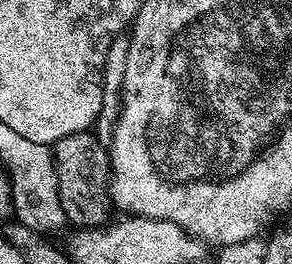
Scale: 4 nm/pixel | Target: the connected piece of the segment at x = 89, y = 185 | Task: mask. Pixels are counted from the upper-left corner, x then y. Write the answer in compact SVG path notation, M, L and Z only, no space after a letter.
M92 130L71 133L59 140L58 143L52 144L51 147L53 167L57 171L58 193L62 201L65 222L69 225L74 223L72 226L77 229L102 228L110 222L111 200L107 194L109 189L109 172L111 170L109 152L106 144L104 142L101 144L93 134Z

